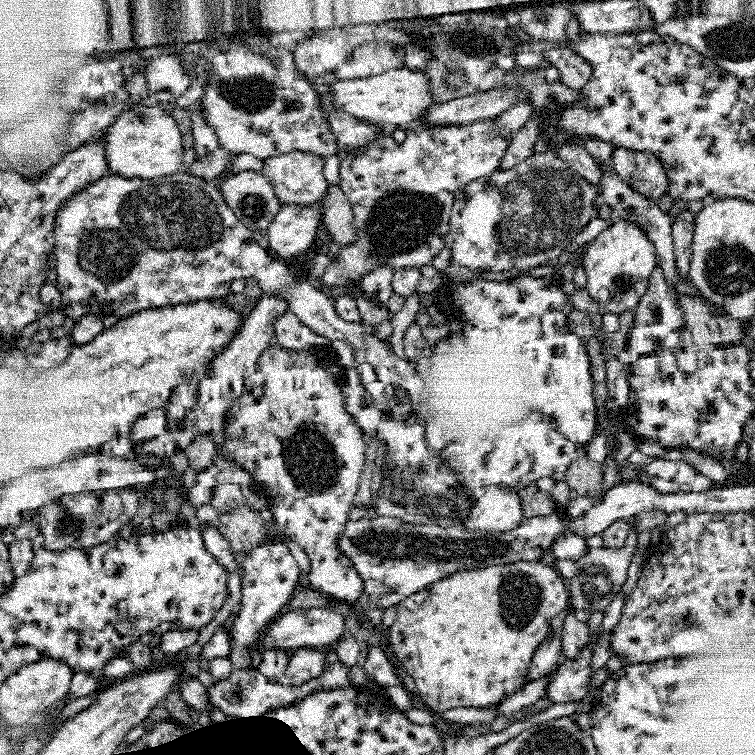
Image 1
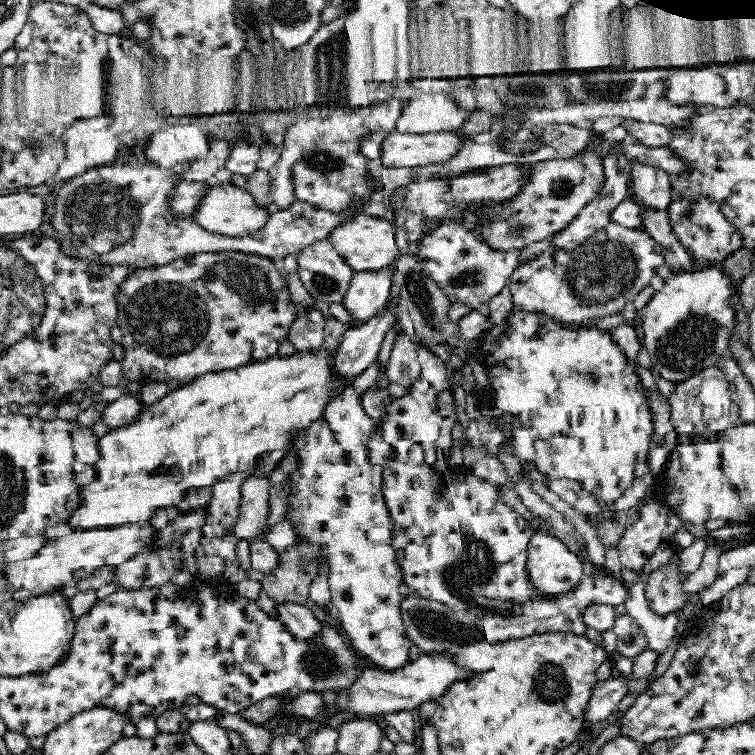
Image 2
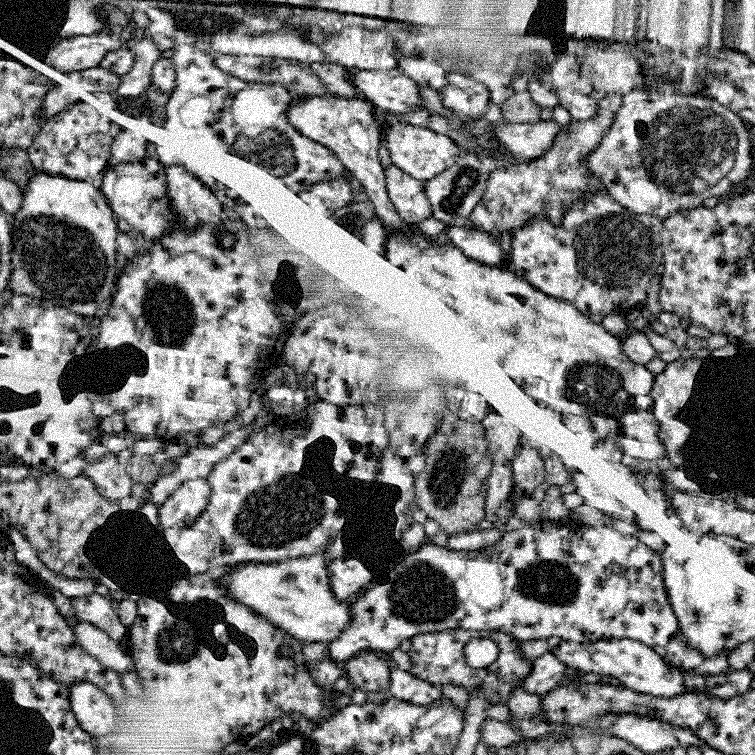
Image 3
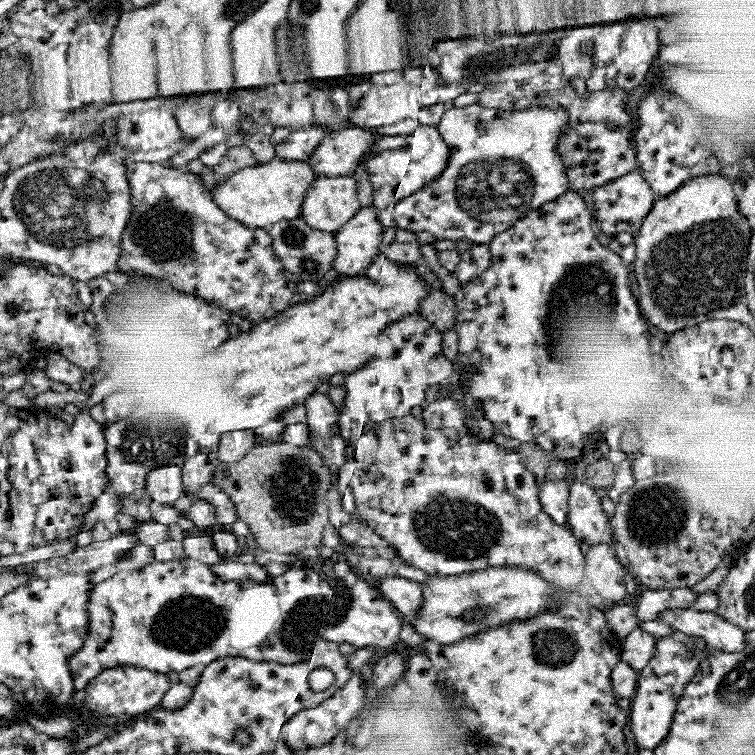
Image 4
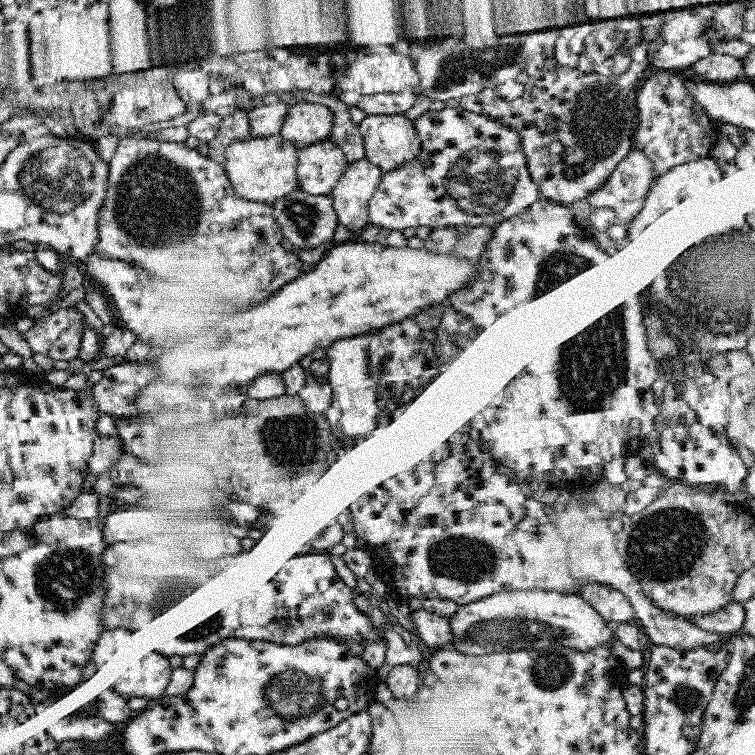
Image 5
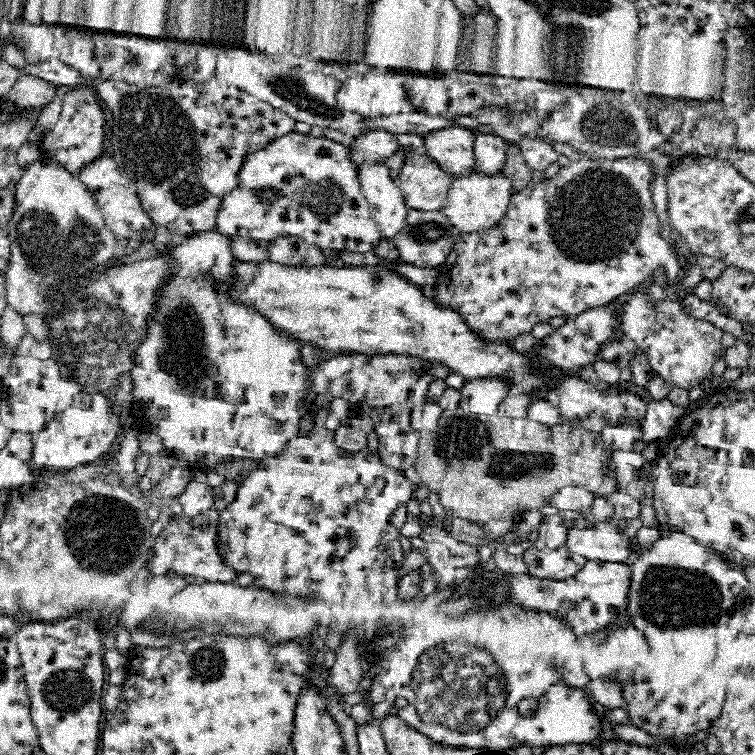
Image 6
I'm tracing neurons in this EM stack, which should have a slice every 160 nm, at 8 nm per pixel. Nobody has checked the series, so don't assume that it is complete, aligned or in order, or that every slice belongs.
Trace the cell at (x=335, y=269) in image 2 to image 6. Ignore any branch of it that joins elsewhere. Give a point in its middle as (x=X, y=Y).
(x=424, y=241)

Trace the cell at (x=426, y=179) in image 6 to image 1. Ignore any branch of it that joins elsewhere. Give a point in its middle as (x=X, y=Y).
(x=298, y=178)

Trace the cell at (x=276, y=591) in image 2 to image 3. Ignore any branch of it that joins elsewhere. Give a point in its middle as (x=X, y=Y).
(x=455, y=459)

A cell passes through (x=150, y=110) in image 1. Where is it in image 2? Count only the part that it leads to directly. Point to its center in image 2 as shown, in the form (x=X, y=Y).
(x=228, y=209)

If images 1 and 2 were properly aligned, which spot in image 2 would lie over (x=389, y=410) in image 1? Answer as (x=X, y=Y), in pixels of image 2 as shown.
(x=442, y=489)

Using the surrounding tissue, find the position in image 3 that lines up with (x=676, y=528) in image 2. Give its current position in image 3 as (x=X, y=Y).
(x=69, y=469)

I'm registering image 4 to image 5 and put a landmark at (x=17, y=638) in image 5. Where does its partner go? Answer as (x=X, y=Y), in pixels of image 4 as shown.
(x=20, y=660)

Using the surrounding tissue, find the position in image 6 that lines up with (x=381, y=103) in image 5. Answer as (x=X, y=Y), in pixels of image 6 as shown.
(x=367, y=122)

